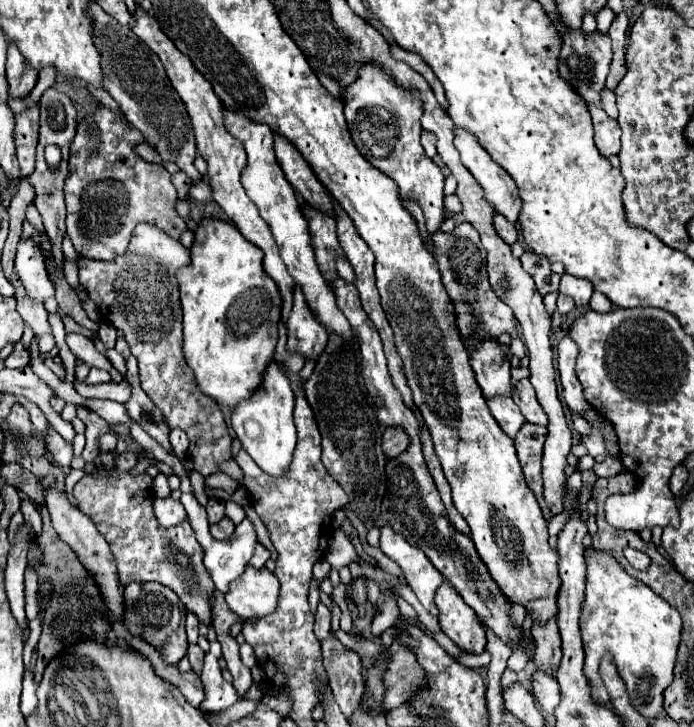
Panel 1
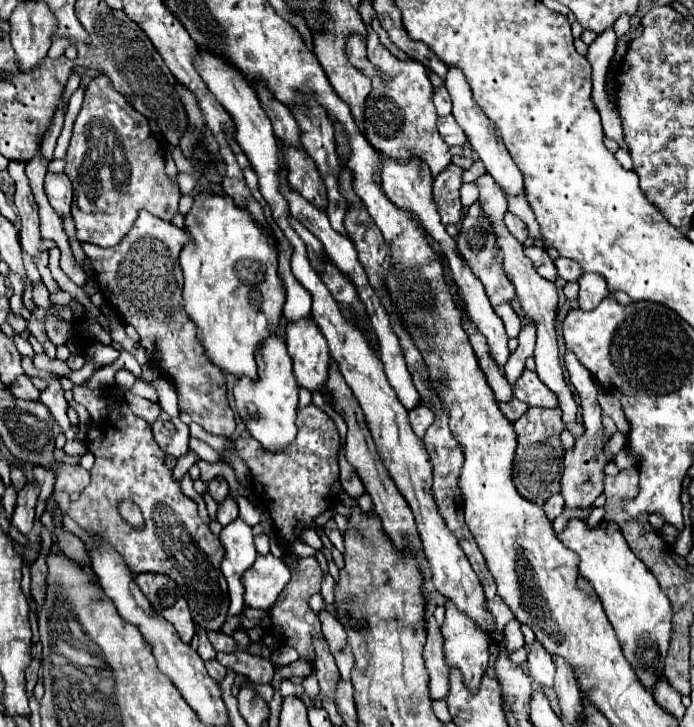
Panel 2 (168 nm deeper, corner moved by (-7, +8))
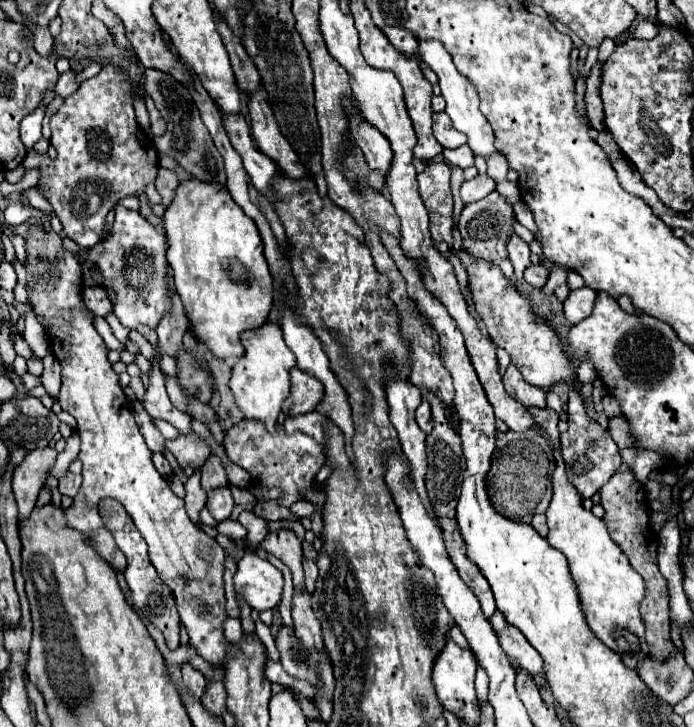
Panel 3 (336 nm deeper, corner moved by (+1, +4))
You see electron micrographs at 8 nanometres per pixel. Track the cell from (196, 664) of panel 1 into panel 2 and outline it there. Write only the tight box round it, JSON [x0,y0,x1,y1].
[205,659,225,681]

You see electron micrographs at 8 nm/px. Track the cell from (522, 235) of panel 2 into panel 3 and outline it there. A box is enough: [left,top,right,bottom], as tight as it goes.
[507,235,531,279]

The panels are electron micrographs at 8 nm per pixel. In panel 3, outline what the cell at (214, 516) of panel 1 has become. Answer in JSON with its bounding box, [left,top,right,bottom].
[201,455,227,491]

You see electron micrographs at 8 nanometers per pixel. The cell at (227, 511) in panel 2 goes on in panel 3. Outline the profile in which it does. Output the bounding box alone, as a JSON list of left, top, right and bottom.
[205,487,235,521]

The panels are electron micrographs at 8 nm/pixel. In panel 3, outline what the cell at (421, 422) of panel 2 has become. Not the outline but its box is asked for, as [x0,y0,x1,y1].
[415,399,433,435]

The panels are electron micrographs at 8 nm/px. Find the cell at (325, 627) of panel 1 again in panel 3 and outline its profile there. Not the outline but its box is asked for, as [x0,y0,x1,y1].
[303,559,317,593]

